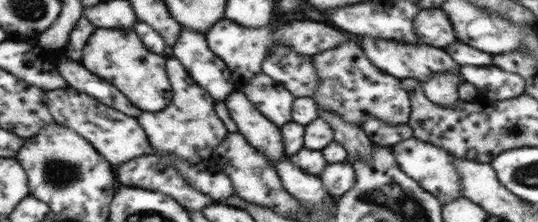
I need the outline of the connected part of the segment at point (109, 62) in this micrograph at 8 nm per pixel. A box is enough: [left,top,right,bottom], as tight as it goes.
[81,28,172,112]

